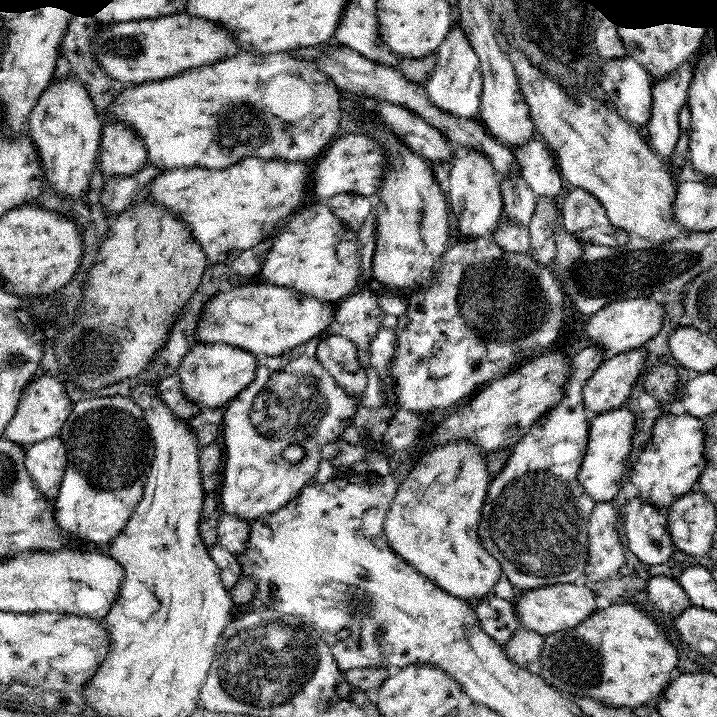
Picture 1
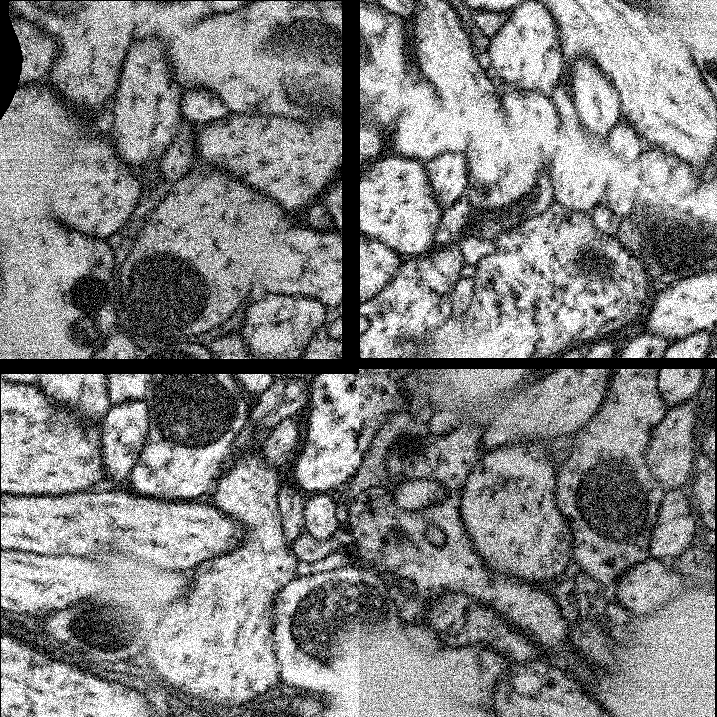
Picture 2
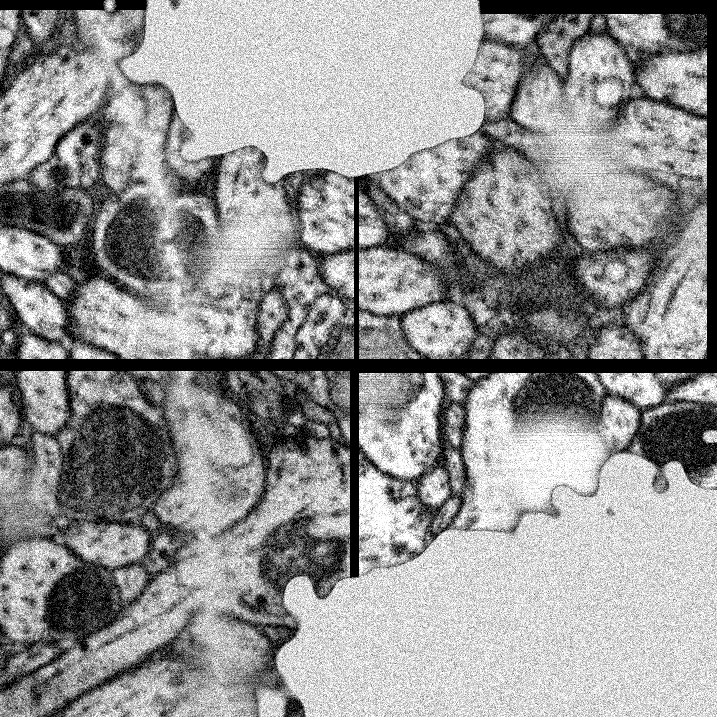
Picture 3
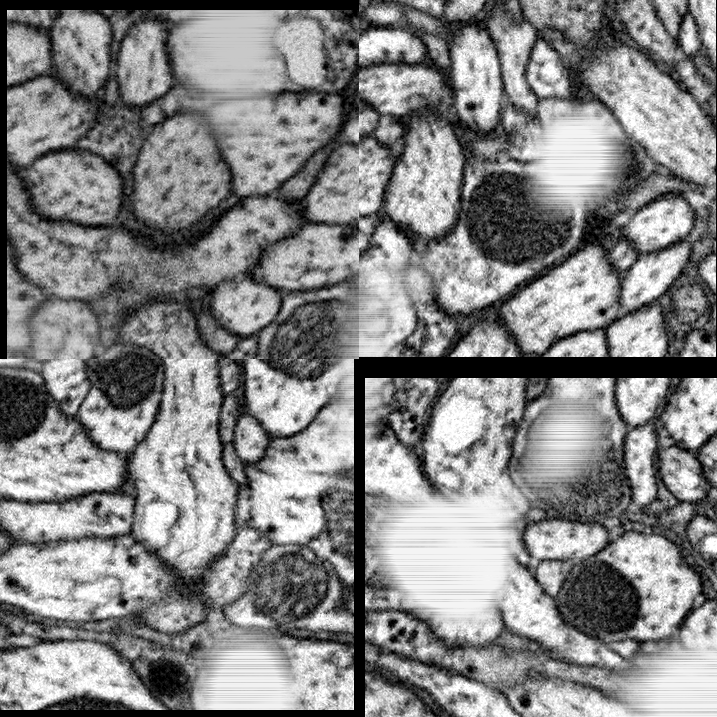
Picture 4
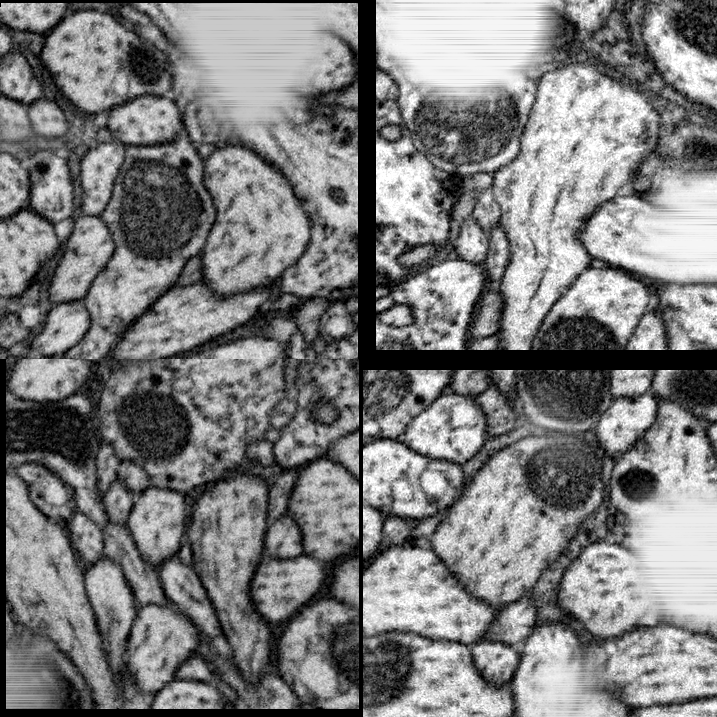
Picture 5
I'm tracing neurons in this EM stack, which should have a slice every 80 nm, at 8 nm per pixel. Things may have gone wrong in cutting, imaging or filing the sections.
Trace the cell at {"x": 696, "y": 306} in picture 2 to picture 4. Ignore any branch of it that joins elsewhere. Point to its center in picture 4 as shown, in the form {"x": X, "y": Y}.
{"x": 669, "y": 220}

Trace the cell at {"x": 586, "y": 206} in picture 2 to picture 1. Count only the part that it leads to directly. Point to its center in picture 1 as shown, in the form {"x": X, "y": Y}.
{"x": 475, "y": 190}

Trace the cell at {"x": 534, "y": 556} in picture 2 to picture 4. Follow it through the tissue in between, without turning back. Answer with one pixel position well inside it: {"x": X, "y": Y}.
{"x": 466, "y": 447}

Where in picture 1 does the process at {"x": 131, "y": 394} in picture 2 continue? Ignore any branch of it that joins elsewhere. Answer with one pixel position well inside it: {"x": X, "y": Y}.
{"x": 45, "y": 408}

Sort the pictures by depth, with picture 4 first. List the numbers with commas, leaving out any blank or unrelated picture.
4, 3, 1, 5, 2

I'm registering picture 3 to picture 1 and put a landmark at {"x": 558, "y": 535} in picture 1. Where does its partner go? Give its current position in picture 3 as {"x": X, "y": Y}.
{"x": 96, "y": 474}

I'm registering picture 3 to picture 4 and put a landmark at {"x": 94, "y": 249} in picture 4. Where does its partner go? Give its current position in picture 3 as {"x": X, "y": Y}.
{"x": 586, "y": 268}

